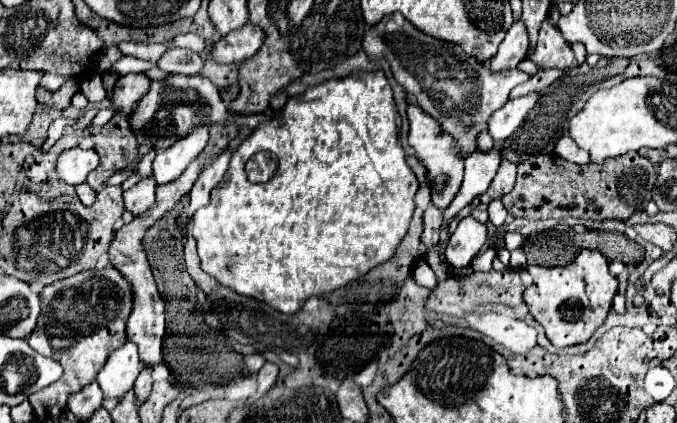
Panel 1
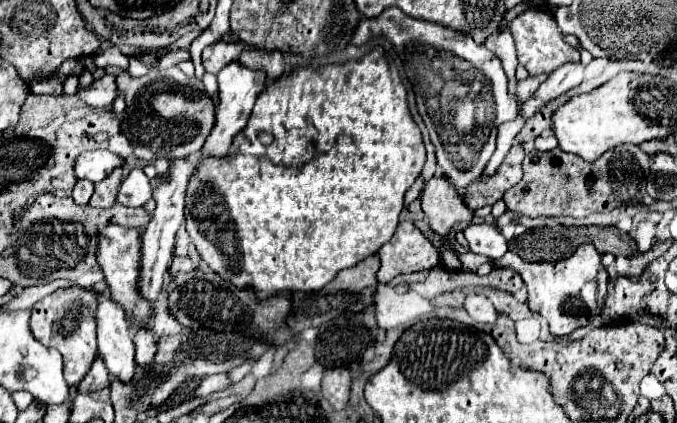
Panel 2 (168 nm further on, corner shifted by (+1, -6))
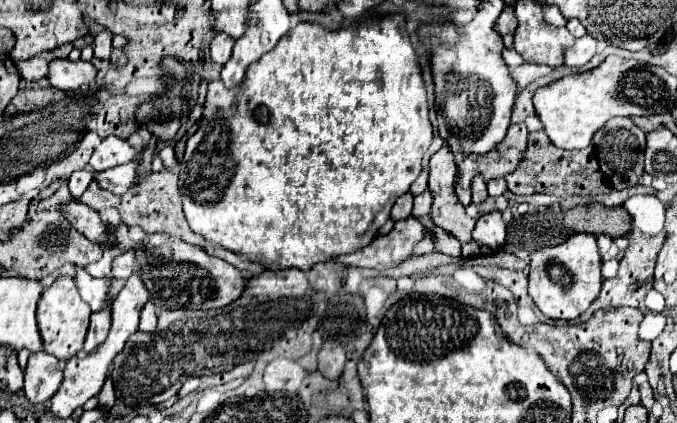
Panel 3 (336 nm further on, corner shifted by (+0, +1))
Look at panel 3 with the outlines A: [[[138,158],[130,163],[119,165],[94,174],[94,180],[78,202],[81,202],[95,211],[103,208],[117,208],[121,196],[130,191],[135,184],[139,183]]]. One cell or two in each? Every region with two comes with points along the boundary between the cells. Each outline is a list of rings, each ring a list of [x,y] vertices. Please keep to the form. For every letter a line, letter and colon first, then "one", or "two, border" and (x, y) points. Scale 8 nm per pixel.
A: two, border (94, 180), (104, 189), (120, 196)

